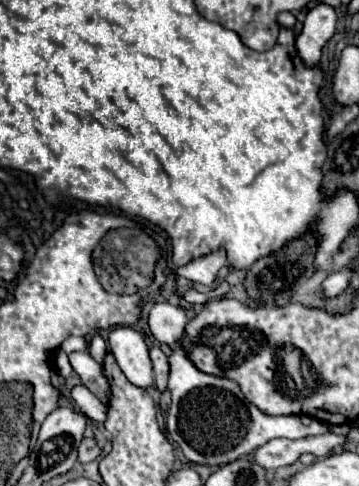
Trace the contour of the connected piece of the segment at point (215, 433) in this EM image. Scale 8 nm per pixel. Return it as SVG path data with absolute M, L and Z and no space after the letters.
M154 304L148 316L150 330L154 338L162 344L170 346L170 382L168 390L172 392L170 412L166 418L168 434L182 448L184 456L196 464L222 466L236 460L242 454L250 454L252 450L268 444L276 438L304 438L330 432L330 424L320 420L312 420L310 426L304 426L298 416L266 416L260 408L254 408L244 396L234 380L226 380L220 376L206 376L206 372L194 368L186 350L182 346L182 336L186 336L188 316L180 306L170 304Z

